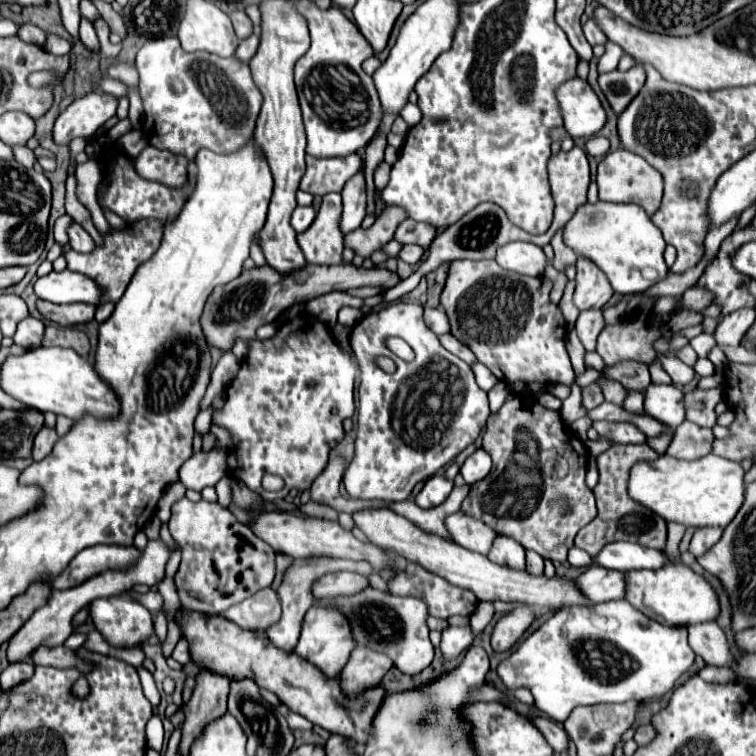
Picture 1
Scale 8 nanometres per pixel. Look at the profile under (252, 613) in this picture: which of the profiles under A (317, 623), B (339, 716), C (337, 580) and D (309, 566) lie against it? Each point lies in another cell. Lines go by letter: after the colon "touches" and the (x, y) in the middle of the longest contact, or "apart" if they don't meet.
A: apart
B: touches (240, 626)
C: apart
D: touches (281, 609)

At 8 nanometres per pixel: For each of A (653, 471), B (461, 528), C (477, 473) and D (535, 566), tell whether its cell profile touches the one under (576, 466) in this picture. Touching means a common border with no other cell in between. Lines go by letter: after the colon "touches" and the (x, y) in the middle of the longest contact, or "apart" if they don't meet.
A: apart
B: touches (479, 520)
C: touches (491, 465)
D: touches (536, 553)

